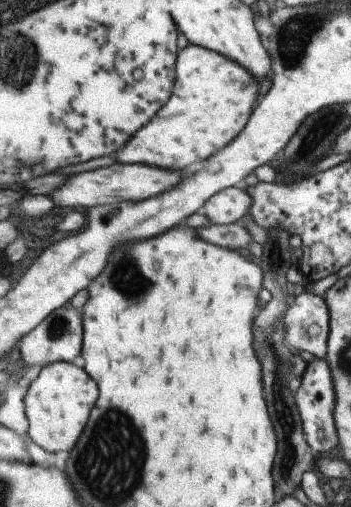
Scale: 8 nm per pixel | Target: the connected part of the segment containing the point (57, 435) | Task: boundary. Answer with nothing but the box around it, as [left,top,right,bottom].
[24,361,98,453]

